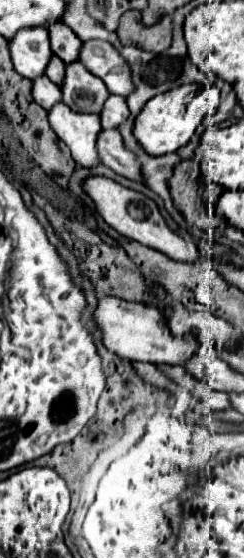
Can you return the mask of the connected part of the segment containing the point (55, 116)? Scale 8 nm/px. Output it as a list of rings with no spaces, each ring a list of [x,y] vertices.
[[[57,103],[49,111],[49,123],[61,141],[71,149],[73,159],[93,169],[101,163],[97,153],[97,139],[101,133],[101,117],[91,113],[75,113],[65,103]]]

